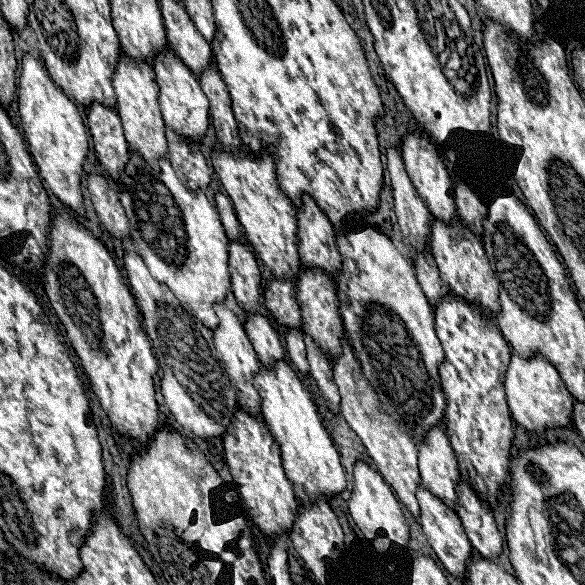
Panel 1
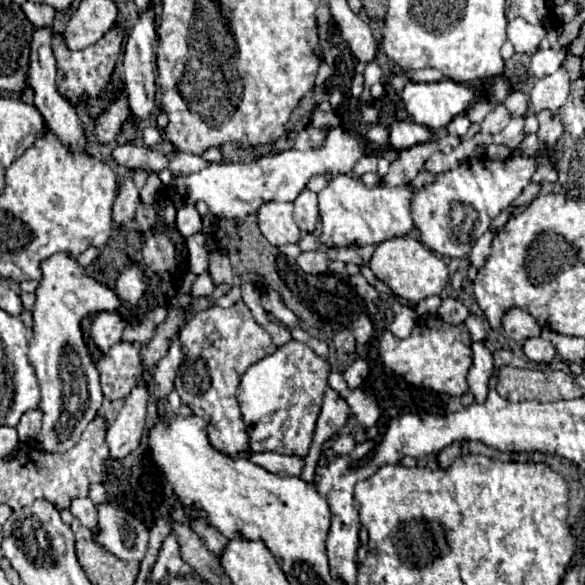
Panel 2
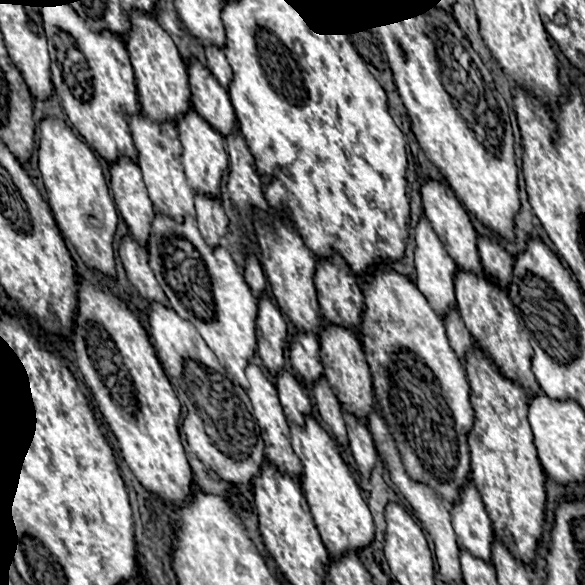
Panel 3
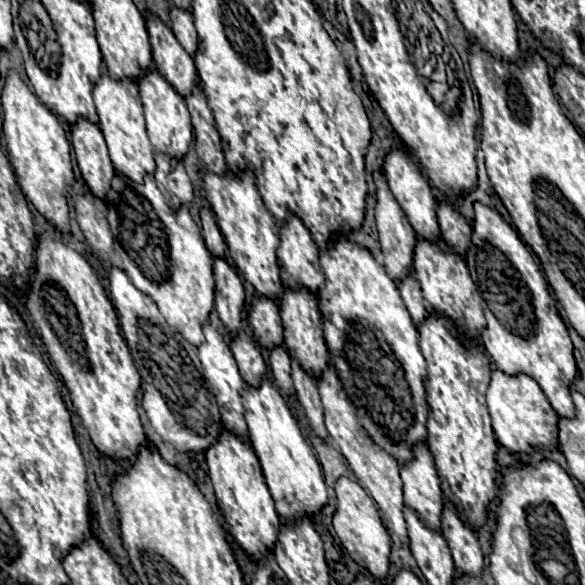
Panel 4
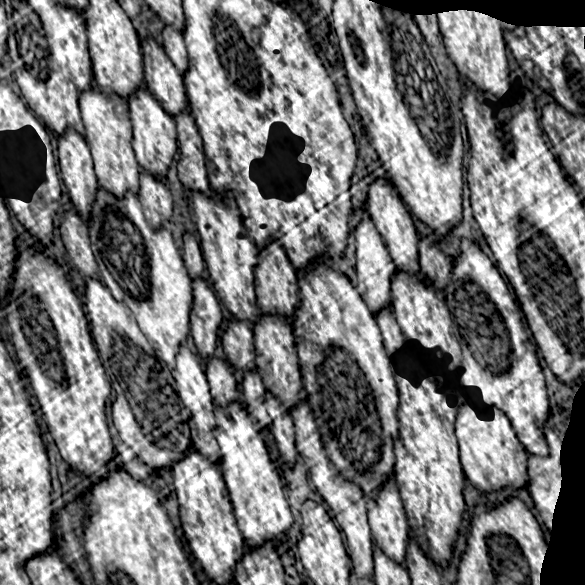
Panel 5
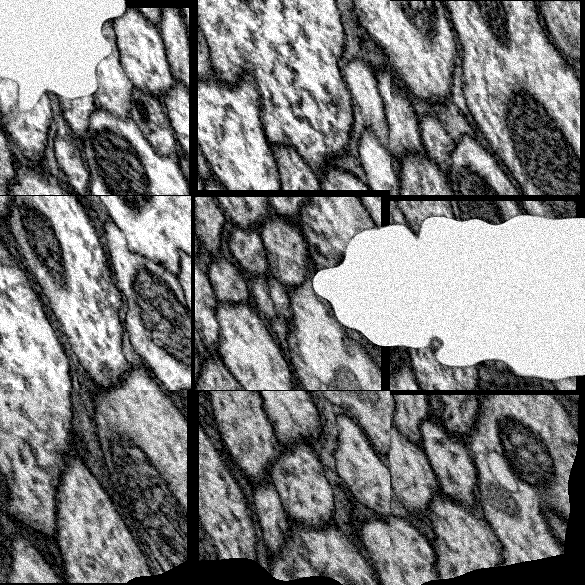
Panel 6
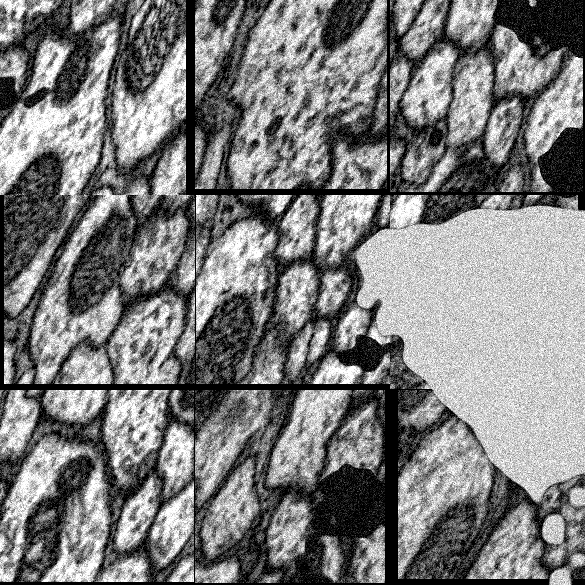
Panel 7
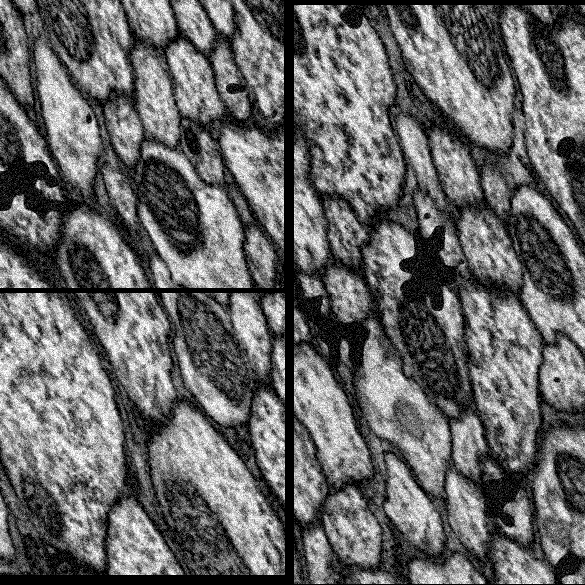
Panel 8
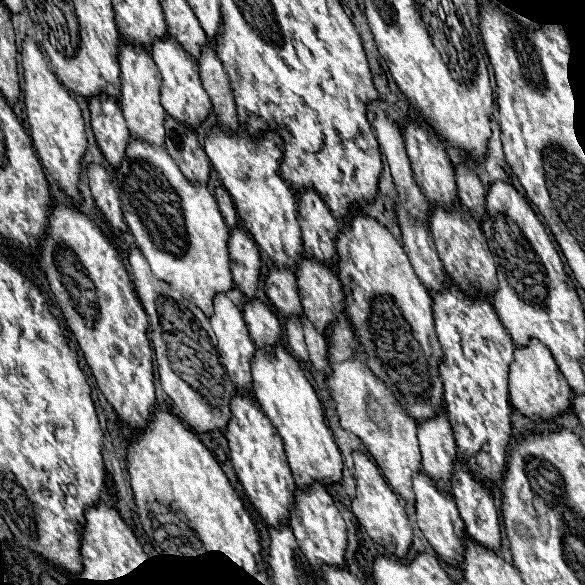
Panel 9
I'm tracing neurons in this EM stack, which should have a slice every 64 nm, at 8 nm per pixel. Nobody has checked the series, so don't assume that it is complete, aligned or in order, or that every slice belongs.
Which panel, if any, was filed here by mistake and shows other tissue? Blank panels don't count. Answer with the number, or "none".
2

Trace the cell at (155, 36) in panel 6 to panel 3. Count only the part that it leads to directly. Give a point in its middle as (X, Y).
(204, 157)

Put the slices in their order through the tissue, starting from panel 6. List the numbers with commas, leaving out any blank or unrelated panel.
6, 8, 9, 7, 1, 4, 5, 3

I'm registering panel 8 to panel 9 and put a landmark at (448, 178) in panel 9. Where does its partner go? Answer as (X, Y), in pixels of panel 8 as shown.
(473, 186)

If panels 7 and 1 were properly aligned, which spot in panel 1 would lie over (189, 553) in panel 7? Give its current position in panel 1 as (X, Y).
(426, 554)

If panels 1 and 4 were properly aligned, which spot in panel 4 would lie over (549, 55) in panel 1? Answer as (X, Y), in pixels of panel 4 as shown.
(533, 68)

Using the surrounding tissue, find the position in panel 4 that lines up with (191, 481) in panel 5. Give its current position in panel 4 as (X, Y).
(223, 466)

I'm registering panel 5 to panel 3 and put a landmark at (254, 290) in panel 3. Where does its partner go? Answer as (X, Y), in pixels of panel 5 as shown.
(191, 280)

